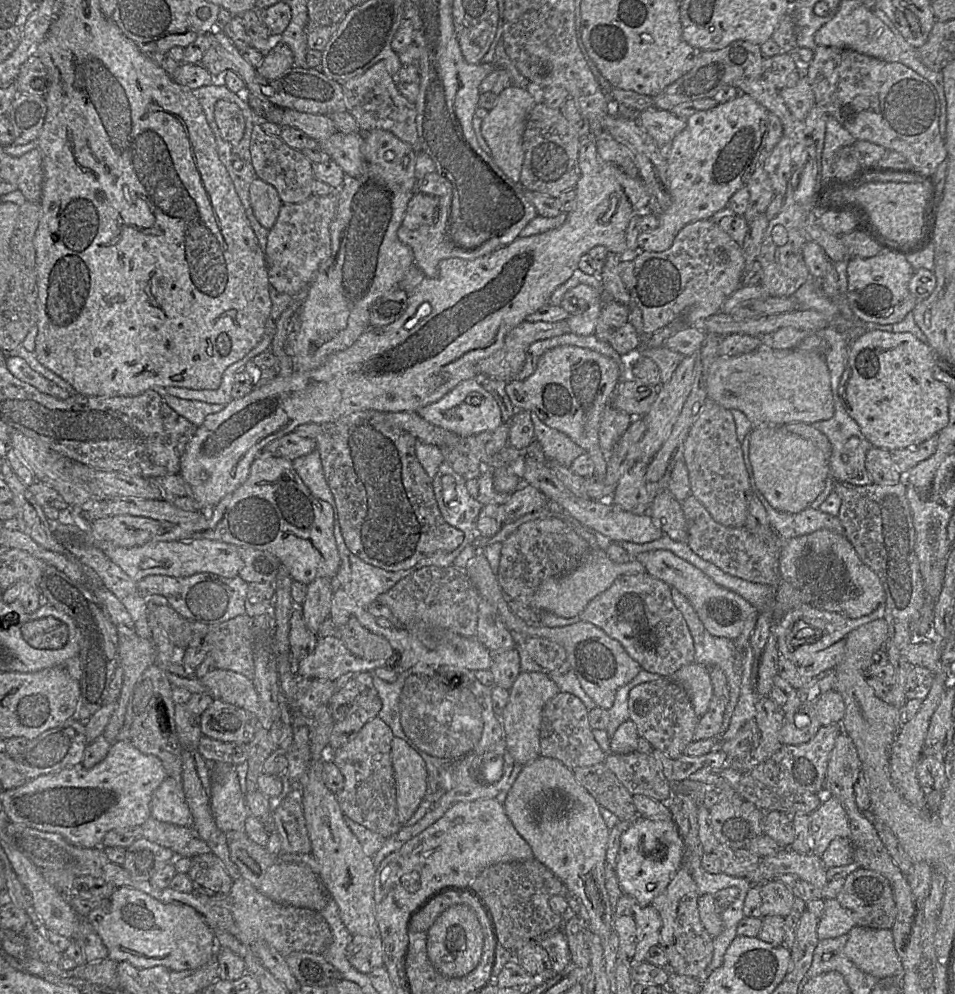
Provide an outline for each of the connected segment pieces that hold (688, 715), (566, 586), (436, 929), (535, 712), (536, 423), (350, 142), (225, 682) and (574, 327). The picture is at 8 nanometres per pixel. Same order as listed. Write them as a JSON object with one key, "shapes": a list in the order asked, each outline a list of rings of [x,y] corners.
{"shapes":[[[[661,677],[632,688],[628,697],[628,711],[629,719],[635,723],[639,737],[644,737],[653,749],[662,751],[674,760],[684,754],[686,746],[694,740],[699,717],[686,690],[670,677]]],[[[597,547],[591,549],[580,565],[568,575],[543,581],[536,590],[530,607],[536,611],[549,611],[563,618],[579,617],[590,601],[606,591],[617,578],[639,573],[646,573],[646,569],[635,558],[627,563],[615,563],[609,559],[606,551]]],[[[467,905],[445,910],[427,933],[427,953],[431,964],[442,975],[460,978],[473,971],[480,962],[484,946],[481,917]]],[[[520,672],[509,690],[509,700],[500,718],[505,732],[506,750],[514,763],[525,766],[540,756],[540,725],[542,710],[552,697],[560,692],[546,672]]],[[[530,412],[537,440],[548,461],[555,461],[569,467],[580,455],[586,453],[569,436],[544,424],[534,412]]],[[[336,131],[326,140],[318,142],[330,158],[343,169],[347,177],[358,177],[362,173],[364,167],[363,133],[346,134]]],[[[214,669],[200,681],[209,688],[214,699],[253,713],[263,729],[268,730],[272,726],[274,720],[264,709],[252,680],[233,671]]],[[[578,284],[568,290],[560,306],[569,313],[569,332],[580,336],[594,334],[603,305],[600,292],[592,286]]]]}

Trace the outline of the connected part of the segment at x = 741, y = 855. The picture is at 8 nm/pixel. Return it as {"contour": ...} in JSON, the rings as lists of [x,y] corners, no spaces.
{"contour":[[[719,843],[713,852],[721,860],[721,871],[737,877],[746,877],[750,871],[757,867],[760,861],[760,857],[747,848],[731,848]]]}

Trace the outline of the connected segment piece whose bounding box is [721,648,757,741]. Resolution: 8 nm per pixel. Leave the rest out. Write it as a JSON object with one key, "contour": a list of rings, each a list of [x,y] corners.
{"contour":[[[752,648],[743,655],[743,673],[741,691],[727,731],[721,735],[721,741],[733,739],[738,731],[756,717],[757,694],[752,682],[752,668],[755,656]]]}

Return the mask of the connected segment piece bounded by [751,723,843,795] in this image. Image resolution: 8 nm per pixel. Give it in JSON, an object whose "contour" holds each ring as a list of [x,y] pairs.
{"contour":[[[839,723],[821,726],[816,735],[806,743],[783,744],[768,760],[752,767],[751,775],[757,782],[778,795],[822,793],[826,786],[830,754],[842,731],[843,727]]]}

